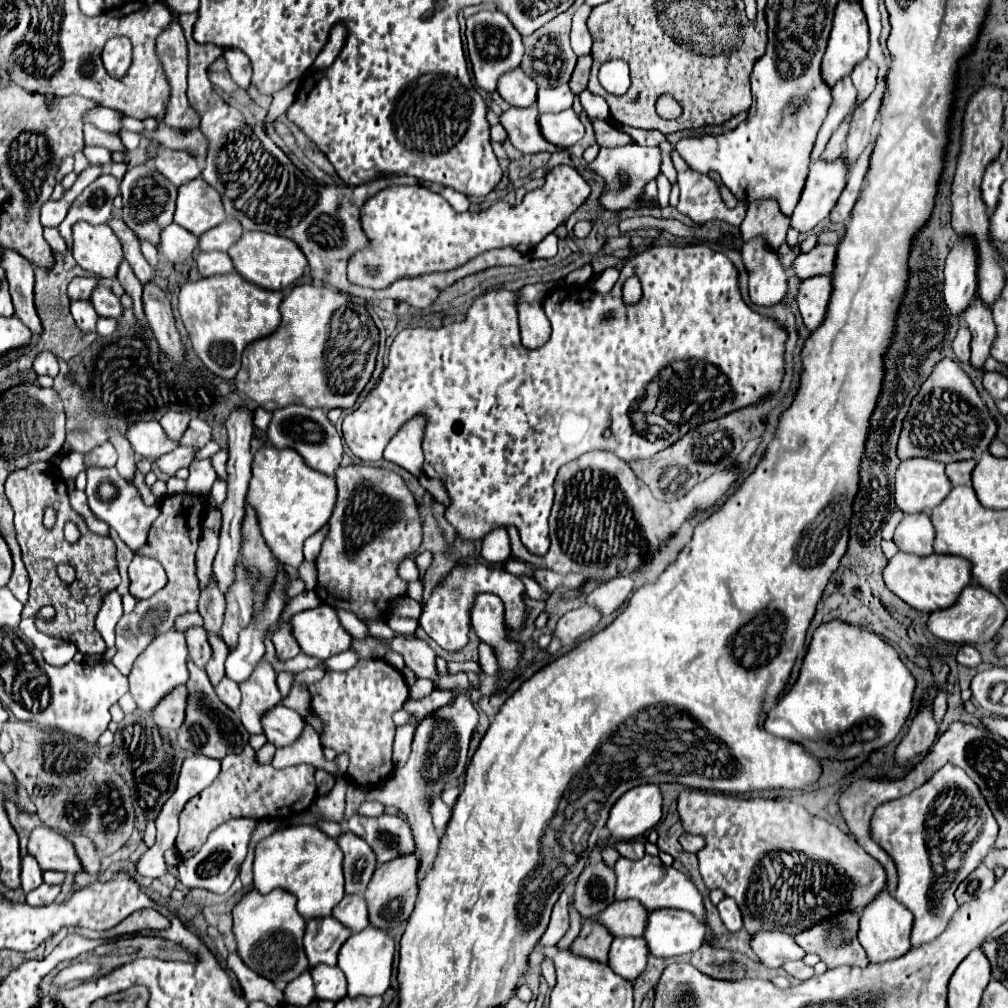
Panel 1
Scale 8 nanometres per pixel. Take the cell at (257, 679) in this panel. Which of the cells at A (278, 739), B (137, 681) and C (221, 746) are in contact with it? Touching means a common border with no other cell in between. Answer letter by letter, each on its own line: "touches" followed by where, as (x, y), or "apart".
A: touches (266, 713)
B: apart
C: touches (241, 723)

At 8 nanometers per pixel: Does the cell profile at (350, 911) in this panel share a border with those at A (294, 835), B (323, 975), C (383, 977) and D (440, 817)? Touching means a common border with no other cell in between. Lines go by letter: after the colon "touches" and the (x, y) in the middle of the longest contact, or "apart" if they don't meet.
A: touches (336, 904)
B: apart
C: touches (361, 930)
D: apart

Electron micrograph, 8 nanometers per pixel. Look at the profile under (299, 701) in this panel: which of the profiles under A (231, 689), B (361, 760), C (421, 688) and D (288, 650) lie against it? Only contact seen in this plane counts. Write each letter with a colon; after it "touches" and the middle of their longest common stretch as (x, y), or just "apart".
A: apart
B: touches (310, 698)
C: apart
D: apart

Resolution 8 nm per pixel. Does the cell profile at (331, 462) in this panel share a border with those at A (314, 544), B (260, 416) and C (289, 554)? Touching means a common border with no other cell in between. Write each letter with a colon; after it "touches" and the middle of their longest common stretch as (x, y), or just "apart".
A: apart
B: touches (269, 421)
C: touches (302, 457)

